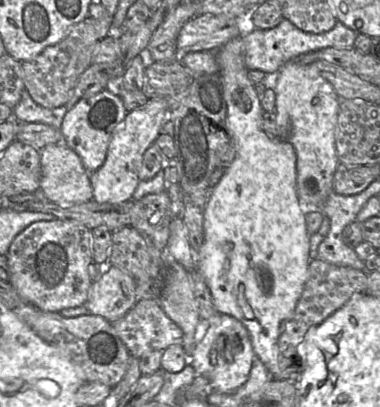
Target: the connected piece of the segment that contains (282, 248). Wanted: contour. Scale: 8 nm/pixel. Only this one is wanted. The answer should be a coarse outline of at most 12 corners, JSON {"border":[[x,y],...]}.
{"border":[[243,36],[216,51],[234,160],[197,269],[279,375],[308,279],[296,153],[261,128]]}

